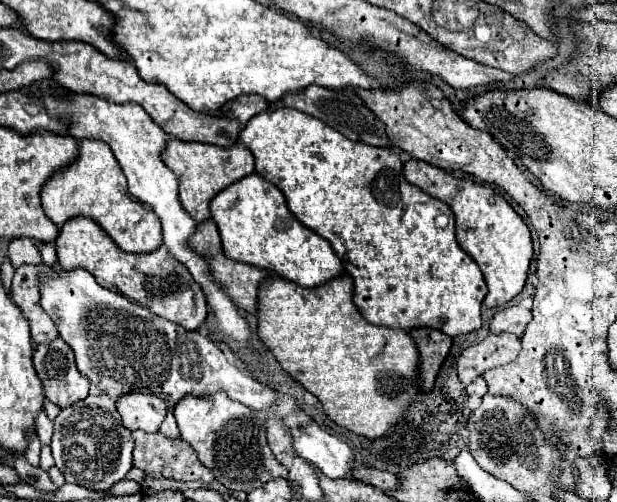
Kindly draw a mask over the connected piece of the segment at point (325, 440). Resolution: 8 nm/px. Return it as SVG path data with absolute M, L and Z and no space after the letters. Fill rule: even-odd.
M304 412L284 420L294 434L296 452L316 464L328 478L354 478L354 452L340 438L324 432L316 422L308 422Z

